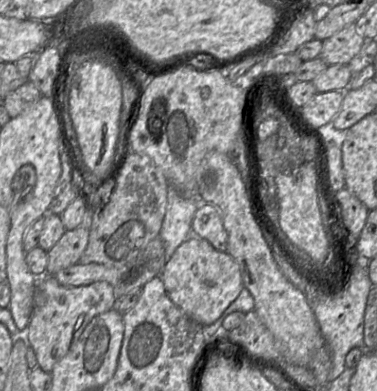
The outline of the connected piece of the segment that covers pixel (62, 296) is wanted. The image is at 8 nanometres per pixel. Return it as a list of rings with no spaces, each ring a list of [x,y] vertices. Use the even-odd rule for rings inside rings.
[[[48,274],[38,278],[25,340],[34,350],[38,366],[51,373],[55,364],[68,353],[71,344],[78,340],[90,321],[113,308],[116,295],[113,286],[106,281],[86,286],[63,286]]]

